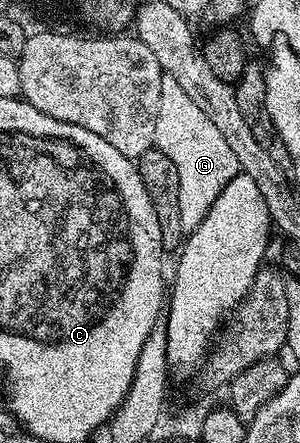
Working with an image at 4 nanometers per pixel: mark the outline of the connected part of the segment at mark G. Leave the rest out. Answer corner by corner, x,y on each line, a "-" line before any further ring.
163,75
160,82
160,110
156,110
156,134
154,147
160,149
176,165
180,174
180,222
183,229
192,230
206,217
212,202
224,190
232,178
239,175
238,159
228,147
228,142
220,135
220,130
212,126
212,121
204,115
204,110
184,94
176,78

